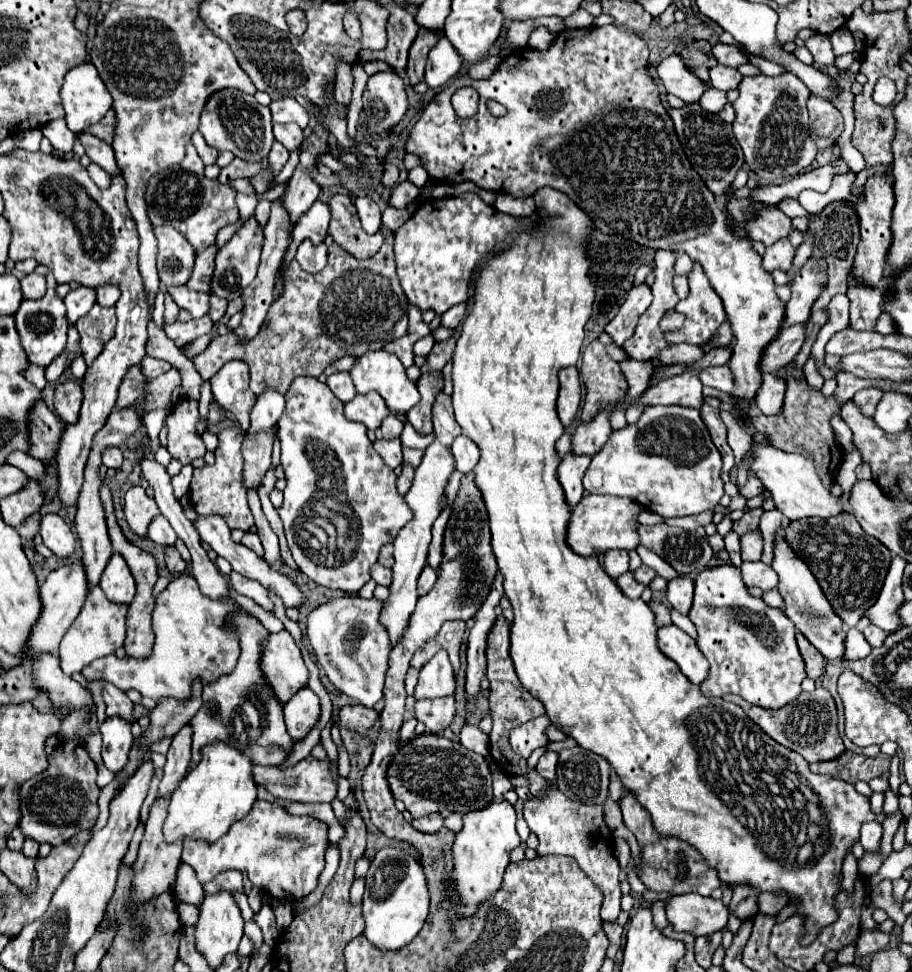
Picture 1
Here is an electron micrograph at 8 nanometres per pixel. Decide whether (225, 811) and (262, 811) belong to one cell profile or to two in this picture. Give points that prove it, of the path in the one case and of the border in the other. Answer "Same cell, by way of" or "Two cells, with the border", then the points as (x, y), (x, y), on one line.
Two cells, with the border (182, 841), (191, 839), (207, 844), (215, 843), (228, 832), (228, 829), (236, 821), (243, 819), (250, 813), (257, 800)

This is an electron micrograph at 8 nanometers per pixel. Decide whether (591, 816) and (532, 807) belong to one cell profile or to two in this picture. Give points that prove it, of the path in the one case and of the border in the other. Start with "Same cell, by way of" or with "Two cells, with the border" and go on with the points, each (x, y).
Same cell, by way of (563, 817)

